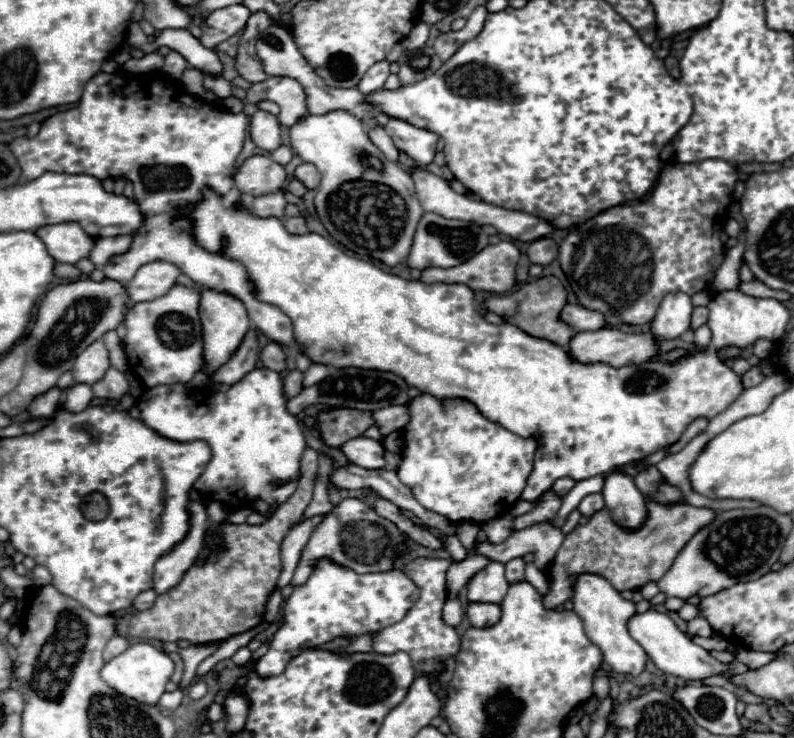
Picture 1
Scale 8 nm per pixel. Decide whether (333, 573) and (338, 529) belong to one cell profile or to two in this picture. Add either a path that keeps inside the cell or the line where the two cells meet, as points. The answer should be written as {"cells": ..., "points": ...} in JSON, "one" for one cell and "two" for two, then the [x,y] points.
{"cells":"two","points":[[292,588],[307,582],[315,569],[317,560],[320,560],[322,557],[328,557],[333,562],[350,568],[359,574],[390,572],[396,569]]}

